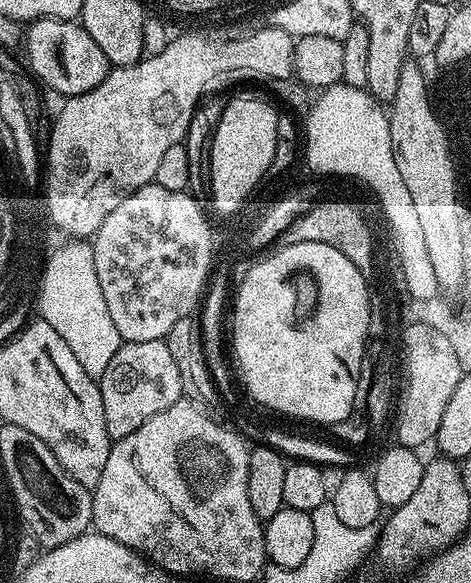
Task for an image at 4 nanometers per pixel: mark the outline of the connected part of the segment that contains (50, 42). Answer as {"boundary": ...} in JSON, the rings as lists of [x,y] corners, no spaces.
{"boundary":[[[33,20],[27,25],[26,35],[22,40],[23,51],[28,51],[27,67],[31,75],[45,89],[53,88],[67,98],[86,94],[86,90],[94,90],[102,78],[110,70],[106,54],[90,34],[86,34],[84,25],[76,20]]]}

